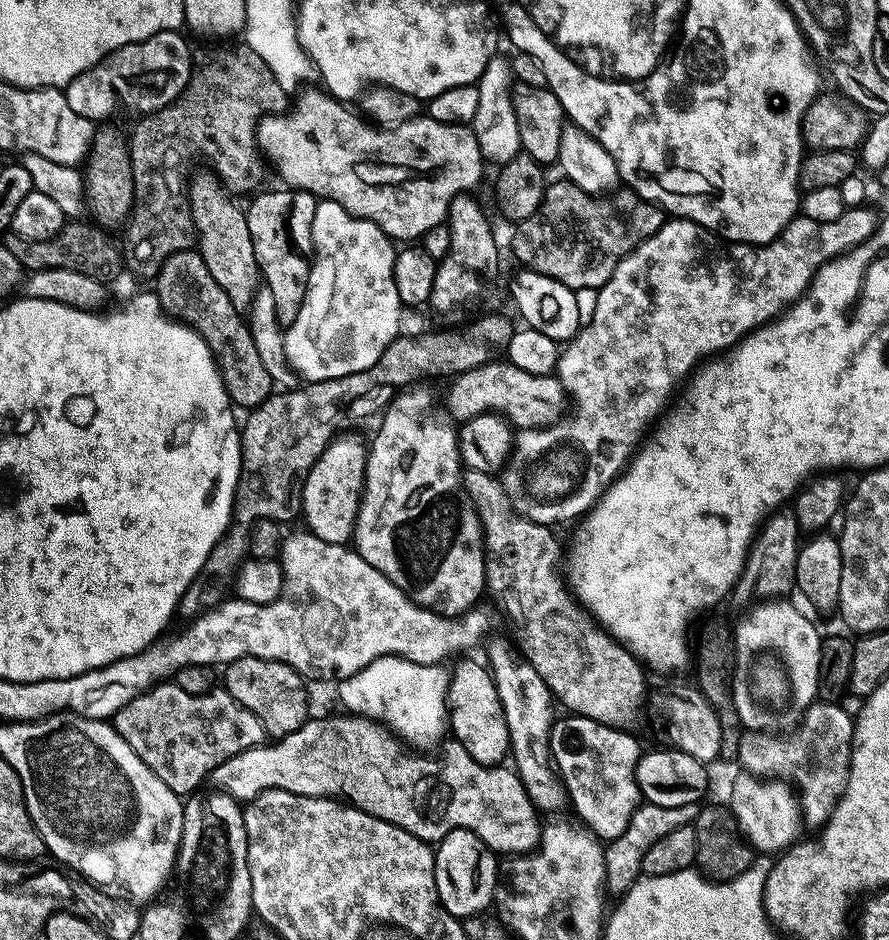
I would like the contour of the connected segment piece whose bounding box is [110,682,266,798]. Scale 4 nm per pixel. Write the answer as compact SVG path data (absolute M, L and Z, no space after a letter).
M165 682L157 684L155 688L149 688L148 691L138 694L130 702L126 702L126 706L122 706L122 710L118 710L116 715L111 717L110 723L120 737L134 750L134 754L138 754L138 758L142 758L142 762L146 762L146 766L150 766L150 770L154 770L154 774L158 774L158 778L162 778L162 782L166 782L166 786L170 786L170 790L174 790L177 796L184 798L189 794L195 793L200 783L207 781L211 777L212 772L218 766L222 766L222 762L226 762L226 758L234 758L234 754L238 754L247 748L254 748L257 744L265 743L266 737L262 722L258 722L258 718L254 718L254 714L250 714L250 710L246 710L246 706L242 706L230 695L229 692L223 690L213 690L207 696L195 696L194 694L186 694L186 690L182 690L175 682Z

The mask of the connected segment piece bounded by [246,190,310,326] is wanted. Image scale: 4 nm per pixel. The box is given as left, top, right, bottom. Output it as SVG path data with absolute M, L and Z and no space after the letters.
M283 191L264 192L261 196L253 195L252 205L247 205L246 211L260 275L270 294L274 294L274 310L278 314L278 322L281 326L287 326L294 322L294 318L298 318L298 310L302 310L310 264L305 257L303 260L292 249L292 242L288 238L287 218L292 212L293 193Z

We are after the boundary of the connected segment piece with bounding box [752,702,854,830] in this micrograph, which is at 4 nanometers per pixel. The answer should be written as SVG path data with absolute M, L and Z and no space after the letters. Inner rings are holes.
M813 702L804 712L799 724L783 734L760 734L752 748L752 764L756 768L773 768L777 777L794 785L803 812L803 823L812 830L823 828L836 808L836 801L848 785L850 758L852 757L852 726L854 720L847 716L836 702Z

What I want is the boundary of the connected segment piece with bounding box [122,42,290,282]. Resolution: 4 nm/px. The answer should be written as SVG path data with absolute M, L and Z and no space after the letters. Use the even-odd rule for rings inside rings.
M230 42L213 43L216 44L213 48L197 47L192 53L192 77L184 93L165 108L141 115L137 119L140 121L137 122L136 129L130 132L128 153L132 163L134 198L132 214L126 224L128 233L122 239L122 260L127 271L129 268L140 280L155 281L170 254L189 251L197 243L192 211L182 187L185 179L184 163L195 152L201 152L214 164L212 166L229 193L251 193L251 188L264 176L266 164L260 149L256 147L256 128L263 116L282 112L289 105L290 96L280 85L278 78L274 78L270 66L266 66L266 62L262 62L262 58L258 58L258 54L254 54L254 50L250 50L247 44L226 43Z

